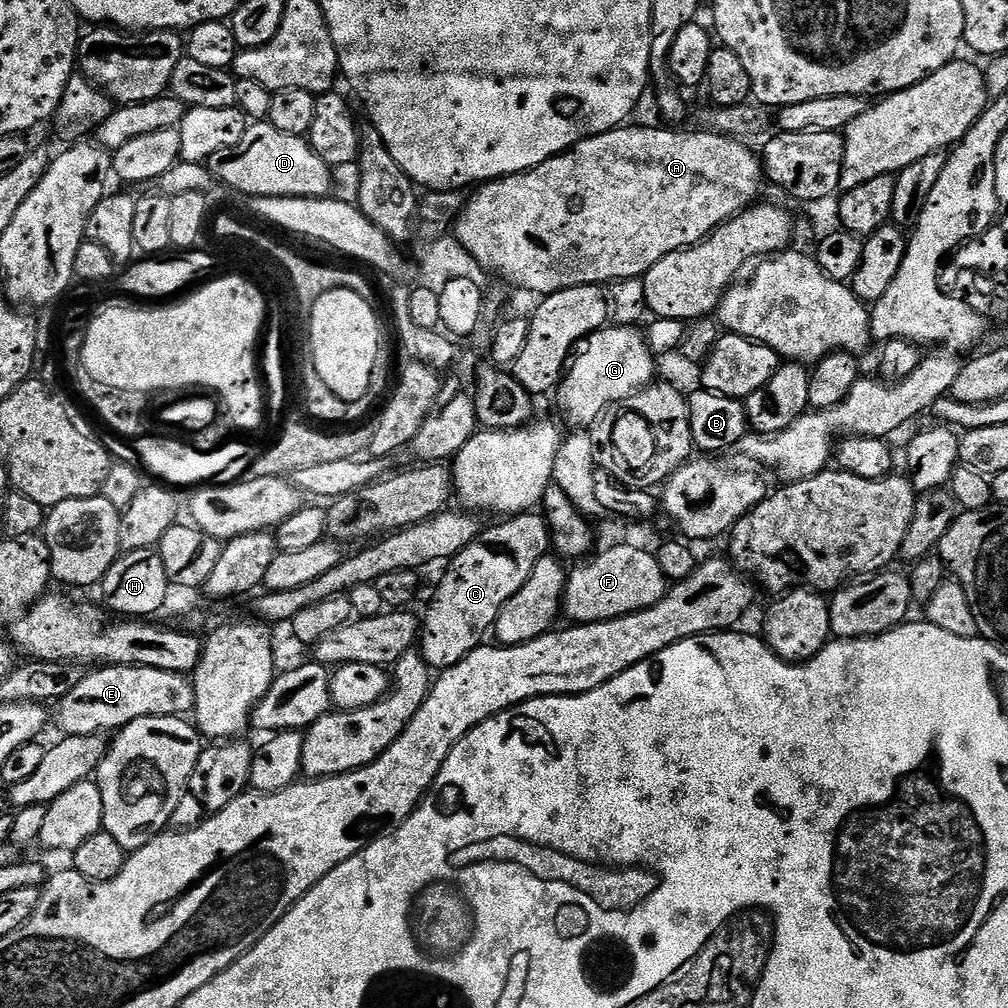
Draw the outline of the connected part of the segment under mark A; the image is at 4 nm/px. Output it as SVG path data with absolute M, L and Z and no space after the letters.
M621 126L610 130L609 132L603 132L597 136L591 136L588 140L578 142L573 148L568 149L566 152L561 152L559 156L550 158L546 162L542 162L536 168L530 169L528 172L516 172L513 176L505 176L499 180L491 182L485 182L475 189L476 192L473 196L467 197L464 208L461 210L459 219L454 224L454 236L459 240L462 247L465 247L470 255L481 264L483 271L490 274L490 272L497 272L506 283L512 284L516 288L525 288L526 290L538 290L541 294L549 296L551 292L561 292L567 288L573 288L574 286L586 286L587 284L599 284L601 286L611 285L613 282L626 279L634 279L636 277L643 277L644 273L649 272L650 269L656 265L657 262L662 259L666 254L676 252L679 248L689 248L691 244L698 244L700 241L705 240L715 228L719 228L721 224L725 224L727 220L732 219L733 216L737 216L739 212L744 211L745 208L751 208L757 203L758 197L756 195L760 192L760 180L762 181L762 160L759 155L756 156L747 148L747 143L741 142L739 139L720 135L718 133L707 132L705 130L696 130L698 132L680 132L684 130L673 130L668 126L659 126L660 128L628 128L629 126Z

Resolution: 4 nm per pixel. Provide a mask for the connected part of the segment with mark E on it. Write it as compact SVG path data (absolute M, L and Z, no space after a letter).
M100 666L95 670L97 672L89 671L84 675L82 682L78 682L78 686L74 686L74 690L70 690L70 694L61 696L58 701L60 709L54 712L54 724L61 728L64 736L95 736L104 730L100 728L119 730L132 720L140 719L143 716L179 717L181 714L193 711L192 682L185 673L139 666Z

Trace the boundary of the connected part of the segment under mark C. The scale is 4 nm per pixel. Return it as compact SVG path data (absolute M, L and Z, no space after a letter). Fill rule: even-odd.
M516 514L511 518L504 518L501 524L496 524L493 528L485 527L477 540L470 542L457 556L453 556L448 568L444 572L444 577L440 580L440 585L436 588L436 593L432 596L432 601L428 604L428 609L422 616L422 627L418 632L418 651L424 657L429 669L443 670L454 666L468 652L481 647L484 635L489 635L490 629L495 625L498 614L502 610L504 603L530 578L534 566L549 551L550 533L548 521L540 514Z

